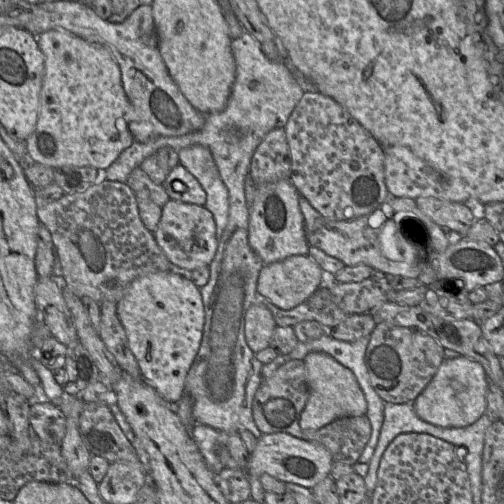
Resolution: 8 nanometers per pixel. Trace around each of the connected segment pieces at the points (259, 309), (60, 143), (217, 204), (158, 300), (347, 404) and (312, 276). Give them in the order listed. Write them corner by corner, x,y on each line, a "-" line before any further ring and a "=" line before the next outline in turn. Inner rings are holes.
260,302
252,304
245,315
245,341
248,347
254,353
270,347
276,326
272,313
265,305
=
53,29
35,37
44,55
45,71
37,125
25,141
30,161
53,169
86,166
105,171
121,152
135,141
129,129
129,123
134,119
134,108
124,91
121,71
116,60
108,48
64,30
=
192,145
177,152
179,163
200,183
206,192
204,207
211,212
216,224
216,239
221,239
228,222
228,190
223,183
210,150
202,145
=
176,269
148,274
131,282
116,311
143,380
166,402
179,401
203,334
205,318
199,288
187,273
=
310,352
302,361
306,368
309,397
300,415
300,428
316,430
340,417
366,415
367,401
350,369
325,352
=
294,255
262,267
257,280
257,293
278,308
289,310
304,302
324,285
326,276
308,255

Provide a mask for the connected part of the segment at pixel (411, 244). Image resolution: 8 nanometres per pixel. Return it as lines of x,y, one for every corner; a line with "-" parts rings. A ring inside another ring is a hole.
390,195
372,212
346,221
333,221
325,218
302,196
299,197
299,208
304,219
305,235
309,246
339,259
345,266
365,264
386,275
417,278
420,259
426,260
428,252
443,252
452,242
441,227
418,208
415,199
409,197
-
399,211
413,212
421,218
427,224
427,239
405,237
397,229
393,219
393,215

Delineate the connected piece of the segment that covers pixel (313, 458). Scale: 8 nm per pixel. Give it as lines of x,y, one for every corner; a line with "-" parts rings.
288,433
263,434
257,439
255,449
250,453
247,463
247,479
250,483
250,499
263,502
265,490
259,477
267,473
282,481
312,488
322,479
330,476
333,463
331,453
322,445
299,439

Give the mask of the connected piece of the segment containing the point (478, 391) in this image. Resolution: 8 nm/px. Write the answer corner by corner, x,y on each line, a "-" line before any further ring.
464,355
444,358
425,389
413,401
417,416
436,426
462,428
476,422
486,411
489,380
483,366

